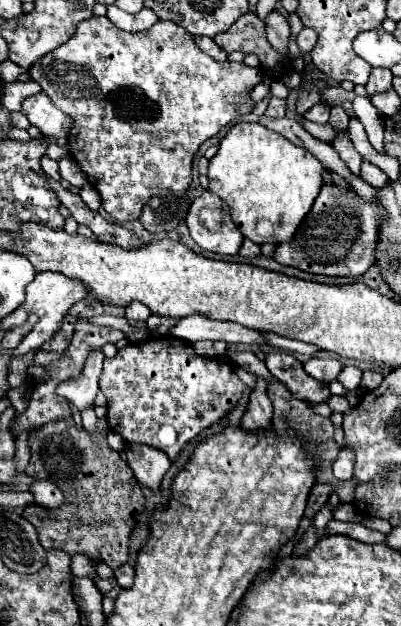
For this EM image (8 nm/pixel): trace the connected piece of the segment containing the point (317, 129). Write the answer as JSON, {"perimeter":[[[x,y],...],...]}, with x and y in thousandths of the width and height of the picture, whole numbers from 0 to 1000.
{"perimeter":[[[761,192],[756,203],[766,211],[798,225],[825,228],[838,217],[838,209],[823,198],[805,201],[803,198]]]}

